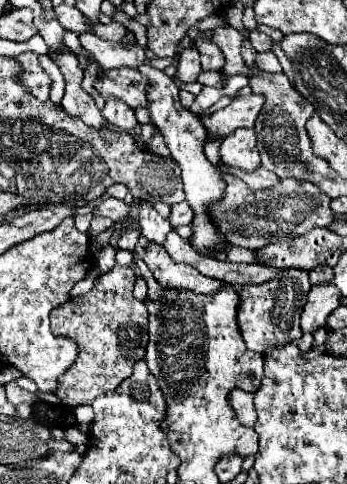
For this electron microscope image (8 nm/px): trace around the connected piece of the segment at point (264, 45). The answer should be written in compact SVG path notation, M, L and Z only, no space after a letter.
M251 31L249 39L251 39L251 43L253 43L253 47L255 47L257 51L269 51L269 49L273 49L273 39L271 39L269 35L265 35L265 33Z

